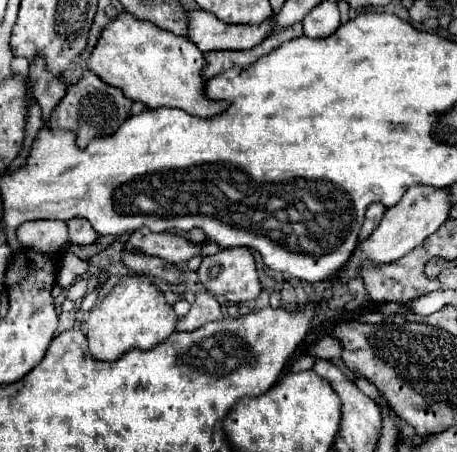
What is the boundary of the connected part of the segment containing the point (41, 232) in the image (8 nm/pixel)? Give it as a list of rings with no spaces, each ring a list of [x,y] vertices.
[[[27,221],[17,229],[23,247],[39,253],[55,253],[67,241],[67,225],[63,221]]]

